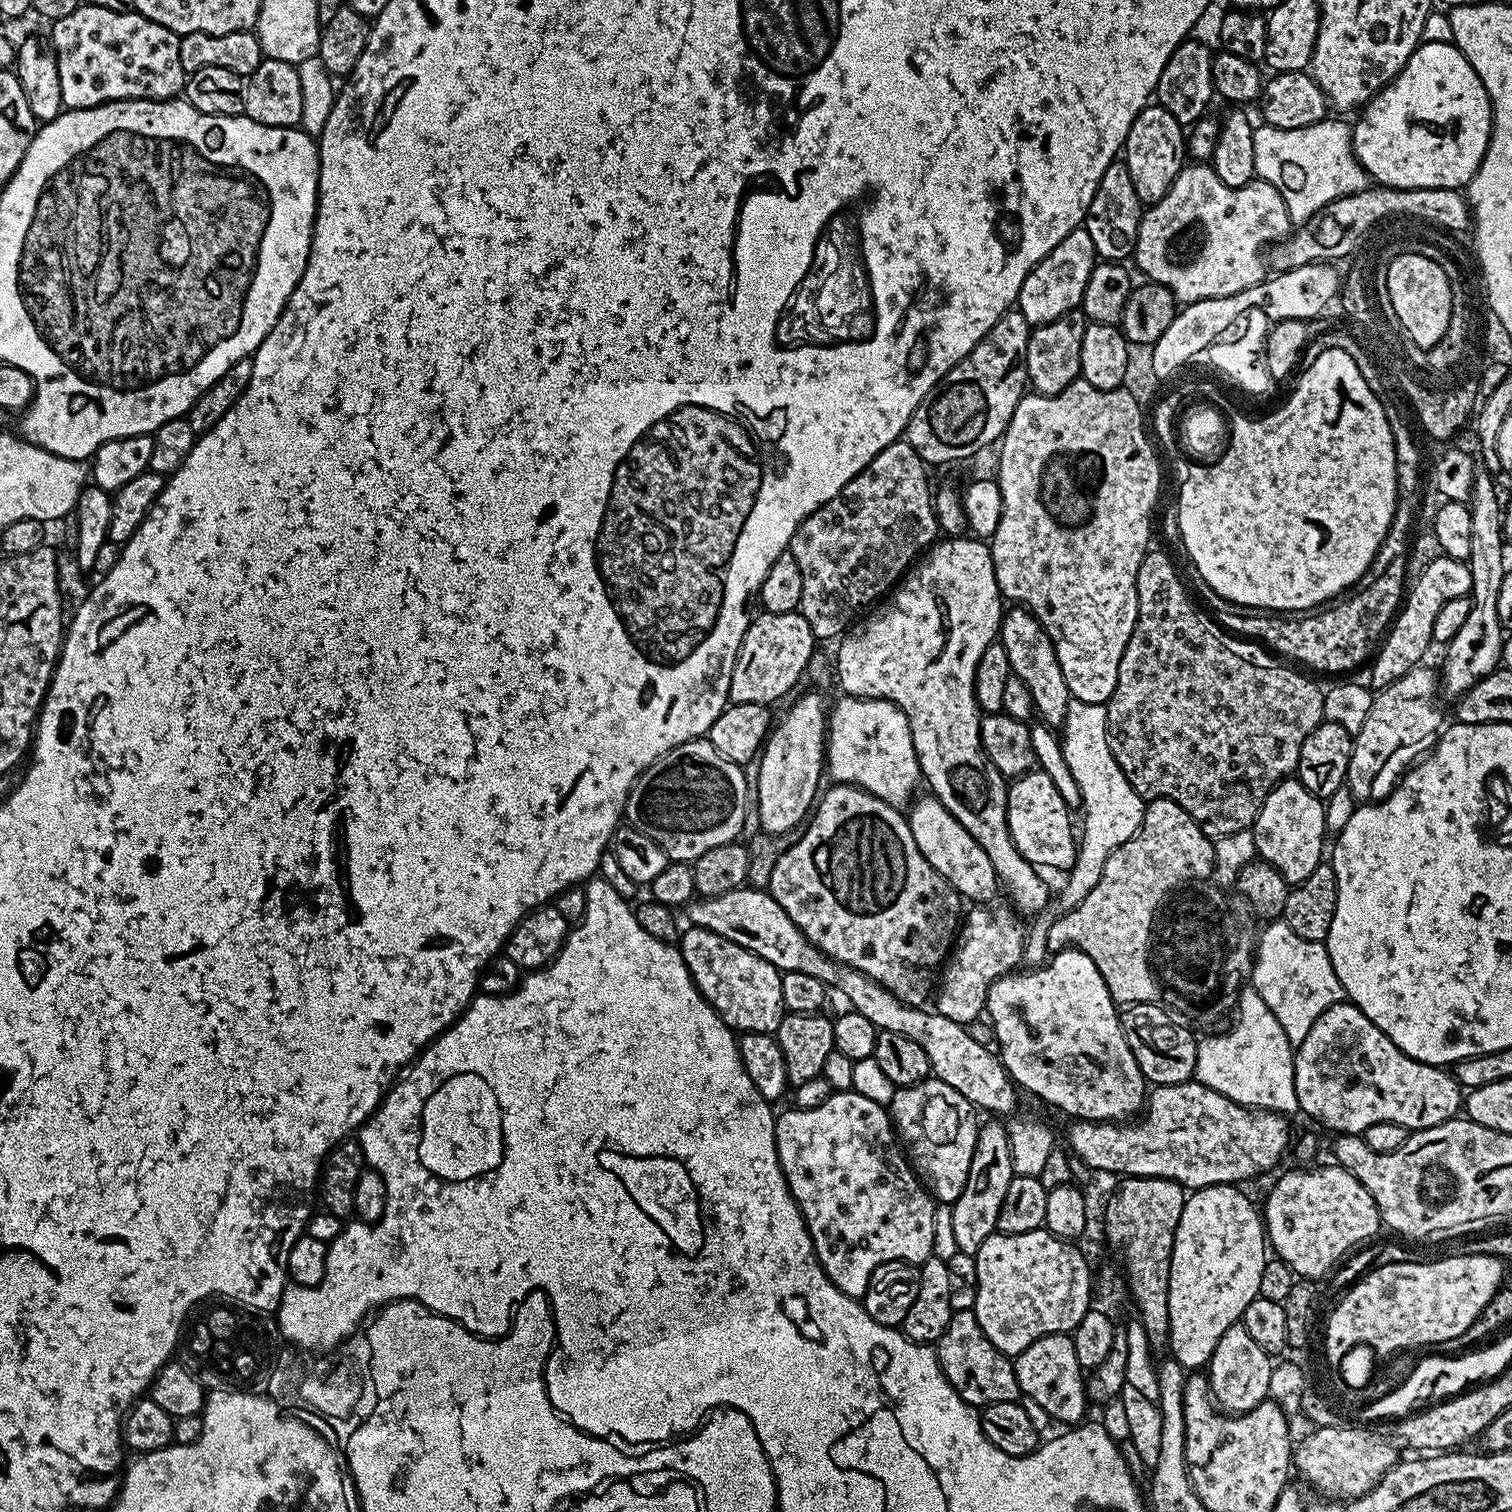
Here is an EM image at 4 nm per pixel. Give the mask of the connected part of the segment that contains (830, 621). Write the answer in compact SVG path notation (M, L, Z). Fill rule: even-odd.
M907 439L896 440L883 448L857 476L850 478L843 490L830 498L830 502L814 510L814 514L807 516L798 530L794 530L790 551L794 562L798 562L798 570L802 570L799 611L810 622L818 640L832 638L838 633L841 635L845 628L840 622L866 609L874 600L879 601L937 539L934 488L928 485L927 471L929 469L914 446L910 446Z

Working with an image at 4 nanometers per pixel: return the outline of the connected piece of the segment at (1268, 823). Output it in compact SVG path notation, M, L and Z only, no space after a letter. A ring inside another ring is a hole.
M1298 778L1281 780L1262 802L1258 818L1252 823L1256 855L1265 860L1288 885L1301 884L1325 859L1324 804L1321 797L1310 794Z

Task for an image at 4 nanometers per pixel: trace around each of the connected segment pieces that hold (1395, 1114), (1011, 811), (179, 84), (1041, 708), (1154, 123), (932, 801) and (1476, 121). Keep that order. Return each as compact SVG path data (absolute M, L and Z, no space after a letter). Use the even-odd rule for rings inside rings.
M1341 1002L1330 1006L1330 1010L1326 1010L1318 1018L1318 1022L1314 1022L1314 1026L1310 1026L1310 1034L1306 1034L1304 1041L1295 1049L1294 1059L1296 1061L1294 1090L1298 1094L1299 1111L1305 1112L1310 1119L1317 1120L1322 1127L1329 1128L1332 1134L1362 1134L1366 1130L1366 1126L1374 1126L1374 1122L1398 1122L1409 1130L1429 1128L1453 1119L1462 1108L1462 1089L1451 1071L1434 1064L1418 1062L1407 1056L1402 1050L1398 1050L1398 1046L1394 1046L1394 1042L1390 1042L1390 1038L1386 1034L1382 1034L1382 1030L1378 1030L1378 1026L1374 1026L1374 1022L1370 1022L1370 1018L1366 1018L1366 1014L1362 1014L1362 1010L1351 1002ZM1352 1044L1360 1044L1360 1048L1364 1052L1352 1052Z
M1033 770L1025 776L1015 777L1008 786L1008 825L1010 826L1010 838L1018 846L1024 860L1031 864L1044 868L1072 869L1075 866L1077 856L1078 836L1072 833L1072 816L1069 806L1062 802L1062 794L1054 790L1054 782L1042 771Z
M84 2L74 14L66 14L66 18L55 21L51 28L50 48L56 54L58 78L62 78L65 109L98 108L111 100L175 100L184 91L186 73L178 54L180 37L166 30L166 26L158 26L158 22L150 22L150 18L135 10L115 12Z
M1031 623L1024 628L1024 632L1028 636L1001 635L998 643L1006 650L1006 658L1010 658L1012 676L1028 687L1035 715L1049 728L1060 730L1064 726L1067 706L1073 698L1068 692L1066 678L1062 674L1062 666L1058 666L1056 647L1052 645L1051 638L1047 634L1041 634L1042 629L1039 623Z
M1159 106L1142 109L1134 118L1124 139L1122 162L1130 170L1134 181L1134 194L1138 194L1141 205L1151 206L1159 202L1170 190L1174 178L1186 164L1186 128L1176 121L1170 110Z
M925 794L918 800L911 805L912 812L907 813L908 825L926 862L930 862L930 866L934 866L934 870L938 870L938 874L942 874L942 878L946 878L950 887L960 893L965 901L988 902L996 888L998 892L998 881L990 858L986 858L986 850L982 850L982 846L970 838L966 826L959 824L954 814L950 814L950 810L946 810L946 806L942 806L935 796Z
M1421 43L1404 69L1364 105L1359 116L1360 121L1352 128L1356 161L1385 188L1463 189L1474 178L1492 137L1492 99L1455 43Z

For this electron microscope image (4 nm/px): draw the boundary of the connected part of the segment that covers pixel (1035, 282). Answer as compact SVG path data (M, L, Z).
M1081 226L1066 234L1066 238L1062 238L1062 242L1058 242L1058 246L1042 258L1042 262L1035 264L1022 282L1018 311L1026 318L1028 325L1054 322L1054 318L1077 311L1086 294L1086 282L1090 282L1090 274L1097 262L1094 242L1086 229Z

